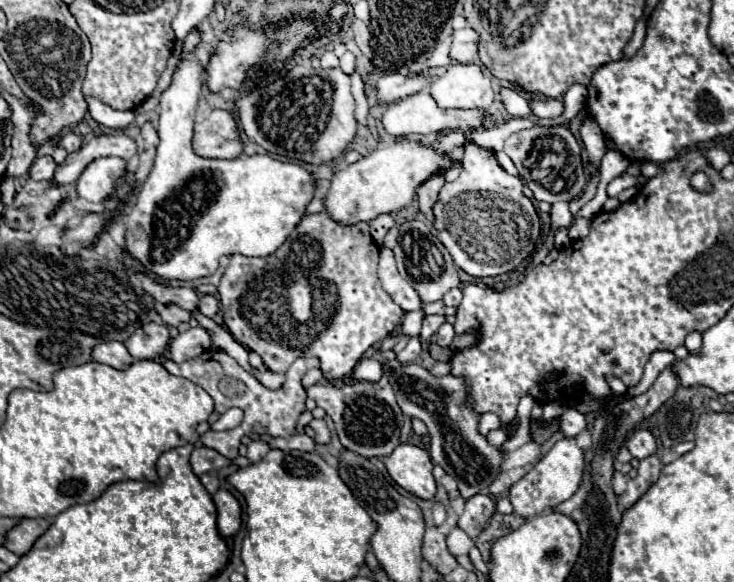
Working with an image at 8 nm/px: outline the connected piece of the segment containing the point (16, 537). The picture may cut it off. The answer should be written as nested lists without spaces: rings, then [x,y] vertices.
[[[23,518],[21,524],[15,526],[15,528],[7,534],[3,546],[5,546],[7,550],[11,550],[13,554],[23,556],[23,554],[27,554],[27,552],[33,548],[35,540],[41,538],[41,536],[47,532],[47,528],[49,528],[49,520],[45,520],[45,518],[35,518],[35,520]]]

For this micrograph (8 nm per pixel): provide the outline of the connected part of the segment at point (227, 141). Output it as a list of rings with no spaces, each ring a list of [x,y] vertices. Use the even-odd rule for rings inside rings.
[[[213,110],[195,126],[193,150],[205,158],[237,158],[243,154],[235,120],[229,112]]]

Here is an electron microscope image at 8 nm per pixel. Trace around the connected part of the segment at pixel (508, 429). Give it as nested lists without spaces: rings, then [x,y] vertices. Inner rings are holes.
[[[515,416],[511,420],[511,424],[507,424],[507,426],[503,426],[503,428],[499,428],[499,430],[493,430],[493,432],[489,432],[487,434],[487,440],[493,444],[493,446],[503,446],[507,440],[509,440],[509,436],[511,436],[511,432],[519,426],[519,418]],[[515,420],[515,422],[513,422]]]

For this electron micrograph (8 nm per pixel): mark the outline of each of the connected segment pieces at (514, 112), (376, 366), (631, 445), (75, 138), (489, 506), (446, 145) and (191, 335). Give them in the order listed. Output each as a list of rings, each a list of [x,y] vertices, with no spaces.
[[[501,88],[501,94],[499,94],[499,100],[505,104],[507,112],[511,116],[519,116],[519,118],[529,118],[533,114],[531,110],[531,104],[521,96],[517,94],[515,90],[509,90],[509,88]]]
[[[365,358],[355,366],[351,380],[367,380],[367,382],[377,382],[381,378],[381,362],[365,362]]]
[[[637,428],[631,432],[631,436],[627,438],[625,446],[629,448],[629,452],[633,454],[633,458],[643,460],[647,456],[651,456],[657,450],[657,442],[653,438],[653,434],[645,428]]]
[[[67,132],[67,134],[63,134],[63,136],[59,138],[57,146],[65,148],[67,152],[75,152],[75,150],[81,148],[81,136],[75,134],[75,132]]]
[[[475,494],[465,502],[465,510],[459,516],[459,528],[475,542],[477,536],[489,526],[495,514],[495,502],[489,496]]]
[[[449,132],[449,134],[445,134],[445,138],[439,142],[439,144],[435,144],[435,148],[437,150],[443,150],[443,152],[449,152],[449,150],[453,150],[455,146],[461,146],[465,142],[465,136],[463,136],[463,132]]]
[[[203,326],[189,328],[187,332],[179,334],[175,340],[171,340],[169,358],[173,362],[185,362],[191,358],[197,358],[205,350],[211,348],[211,338],[213,338],[213,332]]]

